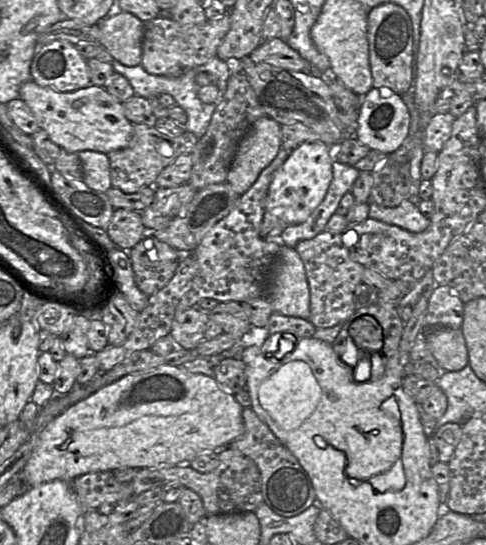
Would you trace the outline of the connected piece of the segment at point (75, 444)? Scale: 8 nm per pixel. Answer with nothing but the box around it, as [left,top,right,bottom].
[21,365,244,487]

